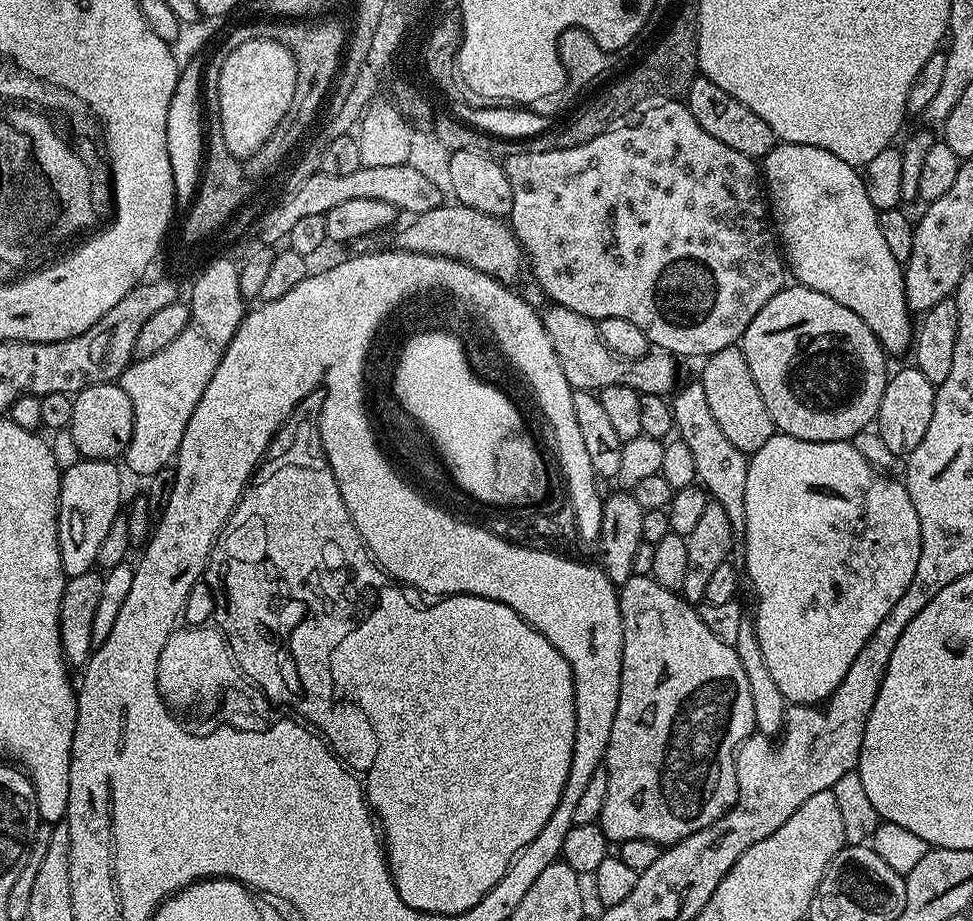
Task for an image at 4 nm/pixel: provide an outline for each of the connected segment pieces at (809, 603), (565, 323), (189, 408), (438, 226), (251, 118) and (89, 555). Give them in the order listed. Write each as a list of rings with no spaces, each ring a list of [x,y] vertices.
[[[773,434],[758,451],[751,453],[746,474],[746,518],[744,519],[744,568],[746,580],[752,583],[756,591],[756,600],[760,605],[756,608],[754,623],[758,636],[758,646],[762,648],[762,658],[766,658],[766,666],[774,682],[778,682],[778,690],[782,690],[784,699],[789,705],[811,704],[823,705],[832,695],[842,678],[846,678],[846,670],[850,670],[850,662],[858,655],[858,650],[866,646],[866,638],[878,630],[878,622],[894,610],[894,602],[906,594],[906,586],[914,579],[914,570],[918,570],[918,554],[920,553],[920,527],[918,514],[914,514],[914,502],[910,502],[907,487],[899,479],[885,474],[875,468],[851,442],[810,442],[802,438]]]
[[[549,303],[543,309],[542,319],[546,334],[554,346],[554,354],[558,354],[558,362],[562,362],[562,374],[566,374],[566,382],[570,382],[572,389],[599,390],[611,384],[625,384],[646,396],[667,397],[677,387],[677,361],[669,353],[652,350],[649,351],[648,355],[640,356],[637,360],[626,360],[623,356],[615,356],[602,342],[597,321],[586,318],[582,314],[574,314],[574,310],[566,310],[566,306],[561,304]]]
[[[190,326],[166,346],[166,350],[158,350],[158,354],[150,354],[150,358],[136,358],[118,381],[122,390],[130,398],[130,406],[134,406],[134,434],[124,451],[123,463],[128,463],[128,468],[136,476],[149,478],[164,467],[171,465],[180,453],[182,434],[186,434],[186,422],[190,422],[190,414],[194,414],[194,406],[202,398],[210,378],[220,361],[220,352],[215,344],[207,339],[195,326]]]
[[[441,202],[437,208],[413,215],[412,220],[396,236],[395,247],[401,252],[421,252],[427,256],[444,256],[448,260],[457,260],[463,264],[474,266],[486,274],[490,274],[503,284],[515,285],[515,280],[526,272],[526,257],[520,247],[518,238],[512,232],[511,223],[499,216],[484,214],[482,210],[474,210],[465,204],[455,202]]]
[[[269,40],[243,42],[226,58],[217,78],[218,106],[226,146],[239,158],[249,158],[269,137],[271,125],[284,113],[288,97],[288,58]]]
[[[80,458],[77,461],[77,464],[72,464],[69,468],[65,467],[60,478],[60,518],[58,523],[60,525],[60,557],[62,558],[65,577],[86,574],[96,568],[96,559],[102,541],[106,539],[106,534],[110,534],[110,525],[114,523],[114,518],[121,515],[122,512],[122,504],[120,508],[120,472],[115,468],[117,465],[110,460],[86,460]]]

